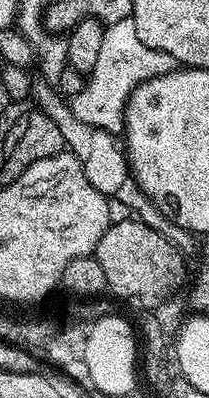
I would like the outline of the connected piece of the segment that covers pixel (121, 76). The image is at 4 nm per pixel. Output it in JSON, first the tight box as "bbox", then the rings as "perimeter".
{"bbox":[71,18,177,128],"perimeter":[[[131,18],[107,24],[102,33],[98,61],[86,75],[82,93],[71,96],[73,113],[92,127],[123,128],[124,106],[128,103],[132,90],[154,77],[177,70],[177,67],[176,59],[170,57],[170,53],[162,53],[158,49],[150,49],[150,45],[142,45],[138,29]]]}

